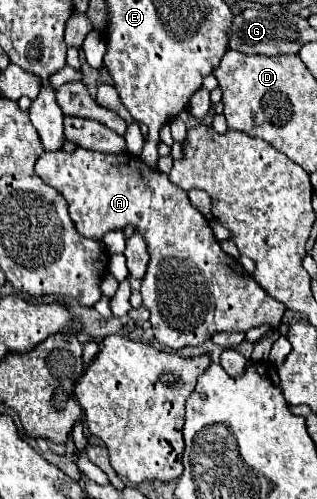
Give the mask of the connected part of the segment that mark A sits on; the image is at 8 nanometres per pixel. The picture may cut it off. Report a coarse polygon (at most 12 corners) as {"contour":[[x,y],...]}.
{"contour":[[43,152],[81,236],[133,226],[165,348],[279,326],[167,174],[131,152]]}

